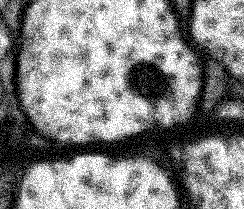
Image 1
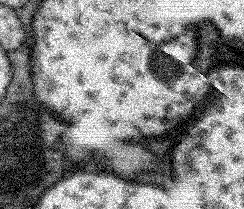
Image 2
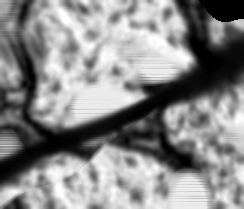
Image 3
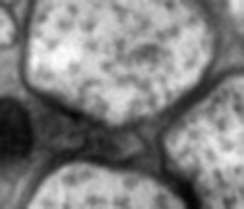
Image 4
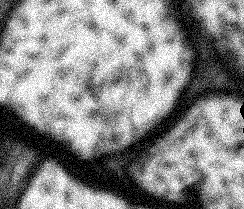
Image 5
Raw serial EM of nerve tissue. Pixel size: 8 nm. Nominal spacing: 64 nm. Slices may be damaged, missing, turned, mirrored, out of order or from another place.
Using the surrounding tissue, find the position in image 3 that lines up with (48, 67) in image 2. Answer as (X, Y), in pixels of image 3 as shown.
(43, 100)

